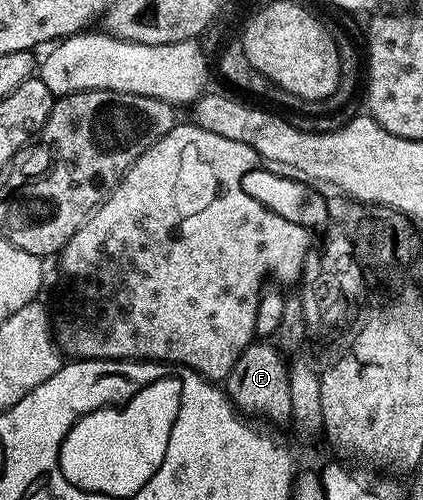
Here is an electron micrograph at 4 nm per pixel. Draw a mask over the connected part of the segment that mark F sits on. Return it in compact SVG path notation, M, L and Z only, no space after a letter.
M252 341L237 357L225 380L228 399L244 416L260 415L275 423L286 424L291 418L288 360L271 341Z

